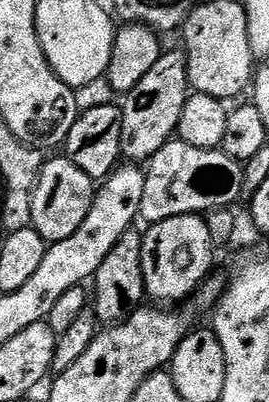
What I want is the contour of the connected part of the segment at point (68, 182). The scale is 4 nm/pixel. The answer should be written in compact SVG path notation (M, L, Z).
M56 154L53 158L45 159L44 169L40 171L40 180L32 195L31 227L36 229L40 237L48 244L62 242L62 238L70 238L86 222L86 214L90 214L90 206L94 202L98 188L74 162L68 160L67 155Z

